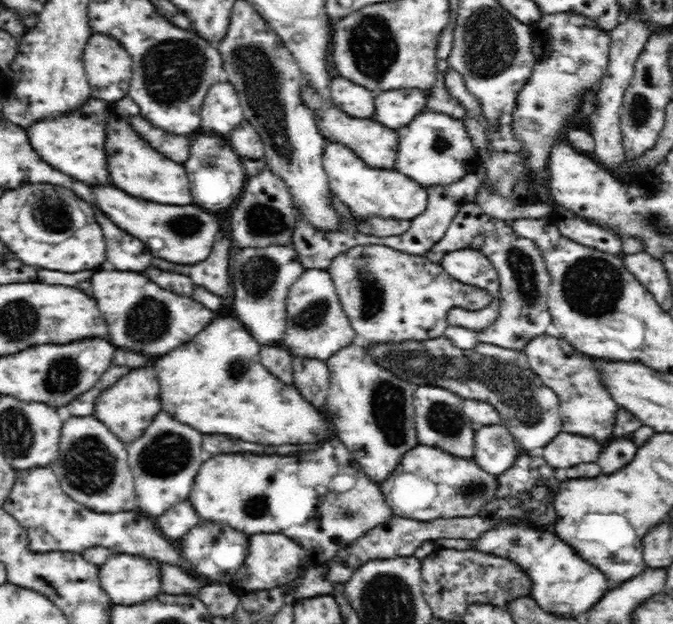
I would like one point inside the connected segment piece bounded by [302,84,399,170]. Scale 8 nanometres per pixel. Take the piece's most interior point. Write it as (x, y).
(377, 145)

